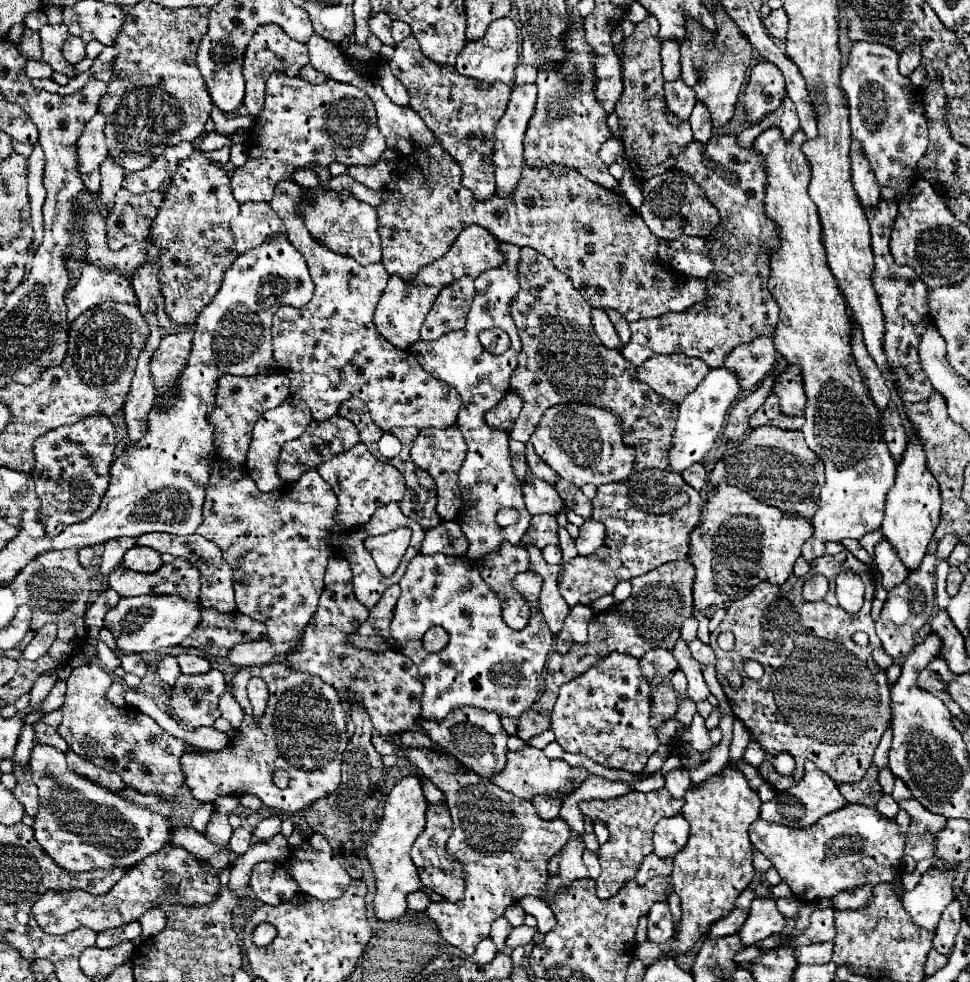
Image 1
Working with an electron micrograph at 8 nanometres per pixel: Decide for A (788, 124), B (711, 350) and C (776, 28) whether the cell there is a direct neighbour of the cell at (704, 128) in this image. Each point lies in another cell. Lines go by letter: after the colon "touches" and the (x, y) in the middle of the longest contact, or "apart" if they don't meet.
A: apart
B: touches (700, 142)
C: apart

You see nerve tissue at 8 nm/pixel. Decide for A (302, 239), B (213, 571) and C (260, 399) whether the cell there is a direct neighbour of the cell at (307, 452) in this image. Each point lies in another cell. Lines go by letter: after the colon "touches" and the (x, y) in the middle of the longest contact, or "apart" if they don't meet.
A: touches (324, 419)
B: apart
C: apart

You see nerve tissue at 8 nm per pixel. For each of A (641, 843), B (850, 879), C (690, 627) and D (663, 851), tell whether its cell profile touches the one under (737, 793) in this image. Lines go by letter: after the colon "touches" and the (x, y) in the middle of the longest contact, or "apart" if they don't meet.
A: touches (682, 805)
B: touches (748, 832)
C: apart
D: touches (688, 835)

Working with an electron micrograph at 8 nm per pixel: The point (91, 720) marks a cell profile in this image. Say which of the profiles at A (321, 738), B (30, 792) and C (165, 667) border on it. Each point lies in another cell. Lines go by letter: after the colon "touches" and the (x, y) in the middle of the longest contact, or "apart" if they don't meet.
A: touches (180, 765)
B: apart
C: apart

